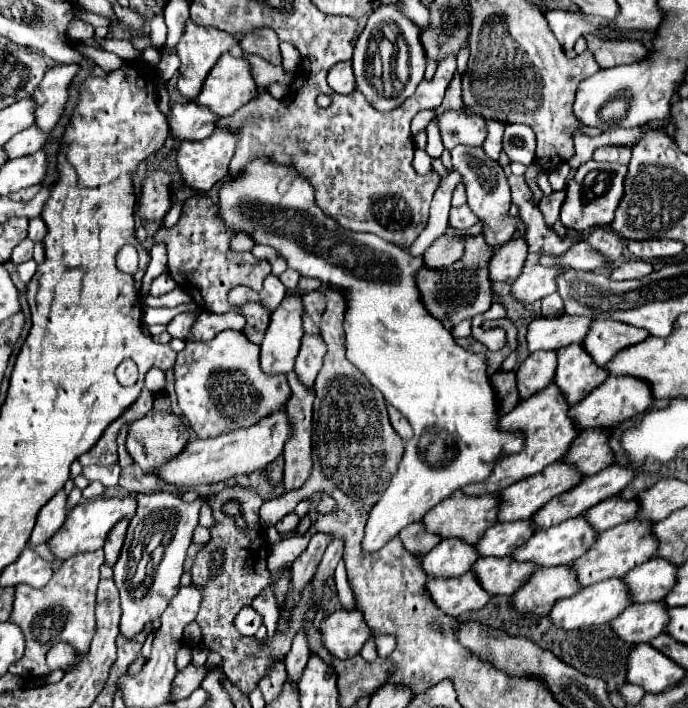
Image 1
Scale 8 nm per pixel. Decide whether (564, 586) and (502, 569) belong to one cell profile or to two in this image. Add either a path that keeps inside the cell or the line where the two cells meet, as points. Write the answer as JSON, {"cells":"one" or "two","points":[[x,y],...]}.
{"cells":"two","points":[[510,597],[525,585],[526,579],[537,568]]}

